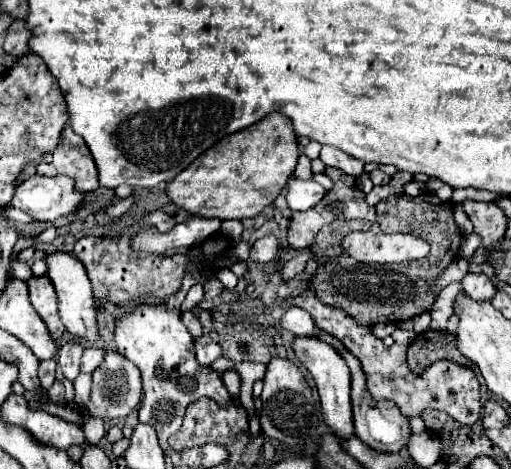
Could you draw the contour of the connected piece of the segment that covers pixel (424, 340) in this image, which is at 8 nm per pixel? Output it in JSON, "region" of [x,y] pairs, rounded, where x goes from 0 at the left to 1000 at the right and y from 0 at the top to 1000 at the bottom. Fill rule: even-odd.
{"region":[[[832,706],[824,714],[816,714],[816,723],[808,727],[808,736],[800,740],[800,757],[796,757],[796,774],[804,778],[804,787],[812,795],[824,795],[836,778],[859,770],[859,765],[886,765],[894,774],[918,778],[918,765],[910,765],[894,740],[890,740],[890,723],[883,710],[875,706]]]}

